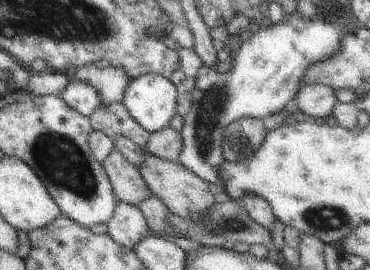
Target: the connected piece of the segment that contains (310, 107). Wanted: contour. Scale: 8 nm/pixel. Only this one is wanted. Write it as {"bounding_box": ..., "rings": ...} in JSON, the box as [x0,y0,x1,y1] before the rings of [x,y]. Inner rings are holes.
{"bounding_box":[295,82,338,121],"rings":[[[320,82],[305,84],[295,98],[298,108],[310,121],[328,119],[338,103],[335,89]]]}

